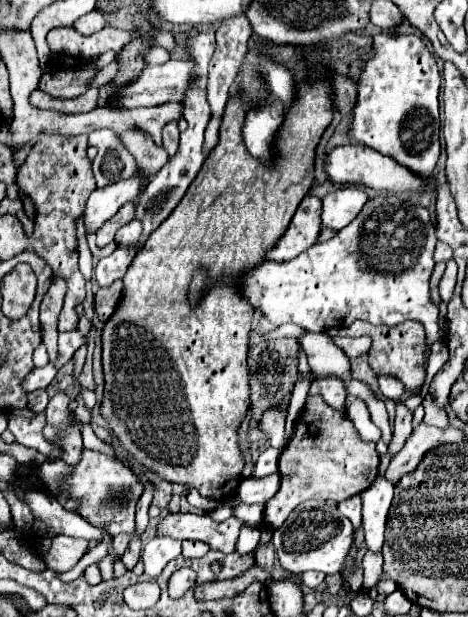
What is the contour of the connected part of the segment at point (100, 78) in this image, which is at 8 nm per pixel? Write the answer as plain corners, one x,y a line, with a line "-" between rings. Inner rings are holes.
110,63
108,67
104,67
104,69
100,69
94,77
92,77
92,81
88,83
88,87
102,87
104,83
108,83
110,81
110,77
116,73
116,63

